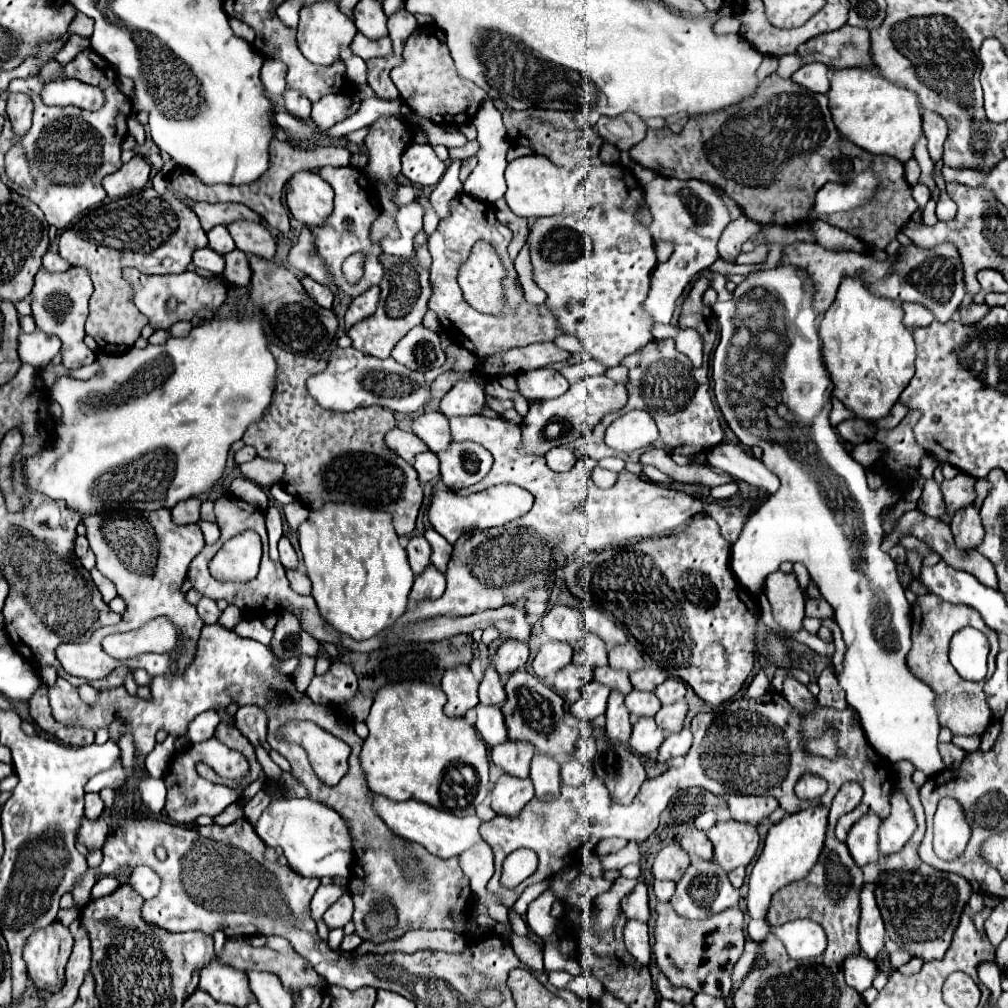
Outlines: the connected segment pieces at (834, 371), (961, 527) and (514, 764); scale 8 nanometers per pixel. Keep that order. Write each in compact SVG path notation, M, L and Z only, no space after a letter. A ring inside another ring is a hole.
M847 277L839 285L837 297L819 325L819 339L821 339L821 357L833 381L833 395L859 419L879 421L887 417L891 407L895 405L895 401L899 399L899 395L903 393L903 389L907 387L907 383L915 373L913 329L903 325L901 303L883 297L873 297L861 281Z
M973 505L957 511L957 515L951 521L951 531L955 535L955 545L961 553L977 549L983 541L983 525L979 511Z
M507 741L491 749L491 761L513 777L529 777L529 763L533 757L533 745L521 741Z

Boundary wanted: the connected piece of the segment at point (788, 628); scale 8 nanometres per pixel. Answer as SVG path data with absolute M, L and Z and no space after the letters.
M783 571L771 573L765 581L765 587L777 625L787 635L801 631L805 617L805 599L795 575Z

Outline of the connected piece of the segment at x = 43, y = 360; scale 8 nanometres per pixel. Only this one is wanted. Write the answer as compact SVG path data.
M39 329L33 333L21 333L19 337L19 357L23 363L33 365L35 369L47 367L59 353L59 349L59 337L49 337Z

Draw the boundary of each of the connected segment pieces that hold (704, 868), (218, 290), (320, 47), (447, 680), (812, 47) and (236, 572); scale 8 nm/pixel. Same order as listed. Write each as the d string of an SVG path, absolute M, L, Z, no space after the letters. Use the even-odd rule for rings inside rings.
M695 859L685 871L685 877L677 883L677 891L669 903L681 917L709 917L713 913L721 913L729 907L735 907L737 901L739 901L739 889L735 889L729 883L727 871L723 871L721 865L717 865L715 861Z
M126 267L122 271L123 279L133 287L133 303L137 309L149 317L149 323L153 329L169 329L177 321L191 321L201 309L211 309L217 313L217 309L227 299L227 287L219 277L201 277L195 271L185 271L179 275L145 275L137 269ZM175 297L177 307L173 311L167 309L167 299Z
M321 1L309 7L303 7L299 15L301 19L299 19L299 29L297 29L297 43L305 59L309 59L315 65L333 65L339 59L339 51L343 47L349 47L349 43L353 41L357 33L353 19L347 19L337 9L337 5L333 5L333 1Z
M457 665L453 669L447 669L441 681L441 687L447 695L445 713L449 717L463 717L471 707L479 703L477 699L477 687L471 669L467 665Z
M843 25L841 29L837 29L833 33L805 41L797 49L797 55L801 57L803 63L819 61L819 63L825 63L829 69L845 69L845 67L871 67L871 69L875 69L869 47L871 47L871 41L869 41L867 29L853 29L851 25Z
M243 531L226 541L209 563L211 575L219 581L251 581L261 561L261 537Z

